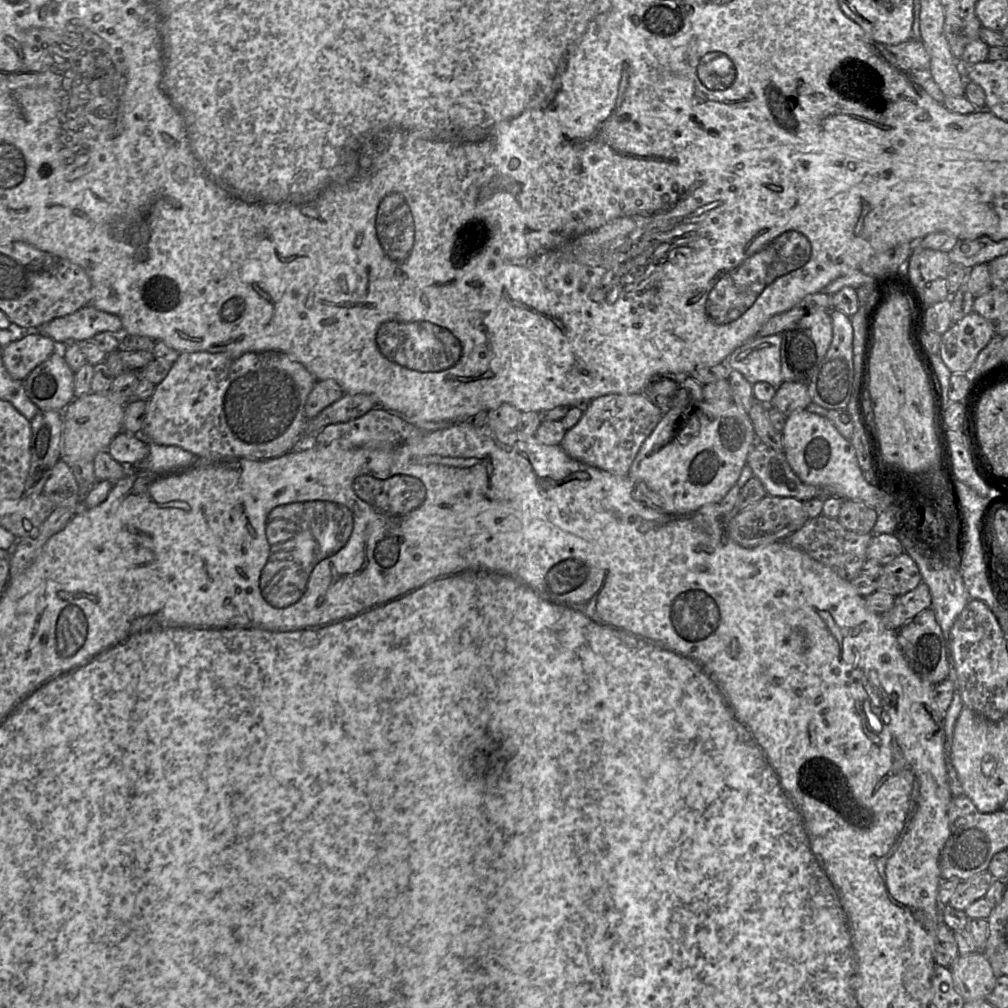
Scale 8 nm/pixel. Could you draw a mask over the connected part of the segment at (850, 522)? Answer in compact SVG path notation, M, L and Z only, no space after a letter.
M843 500L837 520L846 529L857 533L872 533L878 512L861 501Z

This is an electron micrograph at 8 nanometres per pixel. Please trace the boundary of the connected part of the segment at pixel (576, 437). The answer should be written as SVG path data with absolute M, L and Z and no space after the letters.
M644 393L607 394L585 405L580 420L566 430L560 447L571 458L615 476L628 475L642 443L652 433L663 413Z

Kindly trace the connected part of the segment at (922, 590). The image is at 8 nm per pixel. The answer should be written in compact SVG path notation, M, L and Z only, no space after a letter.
M921 582L915 589L911 590L910 592L904 595L896 596L893 607L887 613L878 615L881 617L883 624L887 628L892 630L899 630L920 612L930 608L931 603L932 597L930 589L924 582Z

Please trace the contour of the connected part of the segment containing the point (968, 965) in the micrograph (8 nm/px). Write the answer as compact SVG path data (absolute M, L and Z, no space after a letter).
M981 950L959 955L950 967L955 988L965 1002L986 1000L995 986L996 977Z

